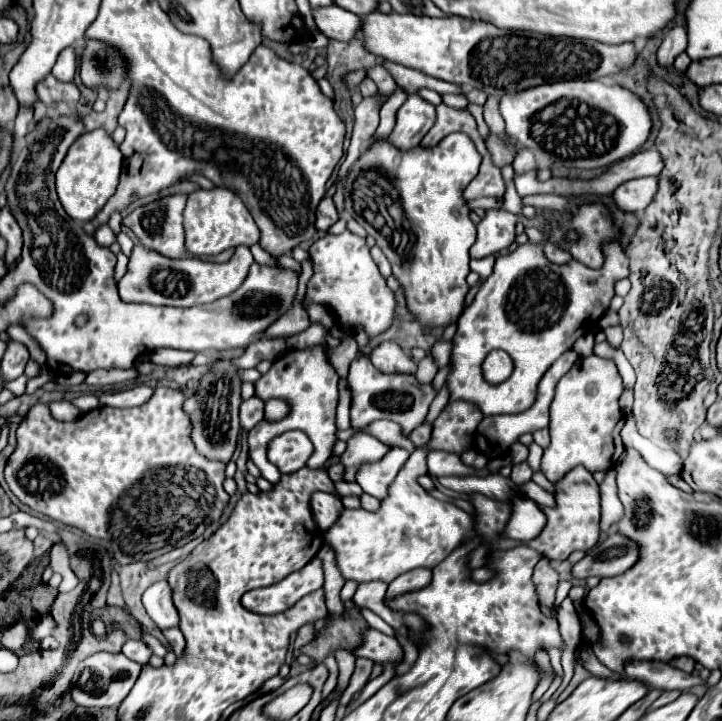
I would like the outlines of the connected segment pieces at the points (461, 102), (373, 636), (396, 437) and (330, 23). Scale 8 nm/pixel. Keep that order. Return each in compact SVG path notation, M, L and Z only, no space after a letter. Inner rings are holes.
M441 94L441 98L451 108L467 108L467 104L469 104L463 94Z
M369 628L363 636L363 642L357 650L353 650L353 654L359 658L369 658L373 662L391 662L391 664L399 664L403 662L403 648L397 642L397 638L385 636L379 630Z
M391 420L373 422L371 426L367 426L367 432L373 434L373 436L377 436L381 442L387 442L389 446L401 446L401 448L405 448L407 452L413 452L413 450L415 450L415 446L411 444L411 440L405 438L405 436L401 434L401 428L399 428L395 422L391 422Z
M325 6L325 8L311 8L313 20L319 28L321 34L325 34L327 38L335 38L335 40L351 40L357 36L359 32L359 22L361 18L345 12L339 6Z

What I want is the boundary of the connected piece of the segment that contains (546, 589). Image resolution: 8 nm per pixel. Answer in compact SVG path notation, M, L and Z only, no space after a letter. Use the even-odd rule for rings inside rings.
M543 558L535 566L531 580L535 584L535 590L537 590L537 596L539 598L555 598L555 590L557 590L557 584L559 584L559 576L551 568L551 564L549 564L547 558Z

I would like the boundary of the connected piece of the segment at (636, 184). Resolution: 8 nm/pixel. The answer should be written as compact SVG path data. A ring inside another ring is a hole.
M637 178L615 188L613 202L621 212L641 212L645 210L657 190L657 178Z

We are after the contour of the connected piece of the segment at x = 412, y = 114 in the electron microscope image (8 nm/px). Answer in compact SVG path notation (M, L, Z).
M413 94L397 110L395 128L391 130L387 140L399 150L411 150L419 146L419 142L433 124L435 124L435 106L425 102L421 96Z

